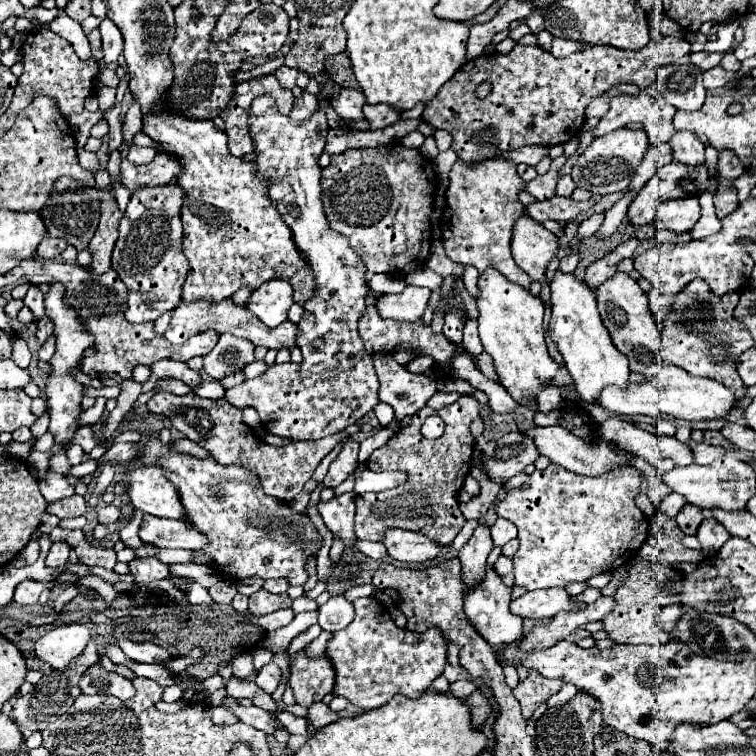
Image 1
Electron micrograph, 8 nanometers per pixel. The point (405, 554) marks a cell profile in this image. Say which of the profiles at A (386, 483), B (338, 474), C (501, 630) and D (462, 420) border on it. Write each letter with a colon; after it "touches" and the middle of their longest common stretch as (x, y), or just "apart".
A: apart
B: apart
C: apart
D: touches (413, 531)

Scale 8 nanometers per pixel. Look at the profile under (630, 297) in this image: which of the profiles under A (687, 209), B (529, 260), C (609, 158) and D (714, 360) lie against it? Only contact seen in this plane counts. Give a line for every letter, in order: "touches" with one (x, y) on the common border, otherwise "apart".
A: apart
B: apart
C: apart
D: touches (660, 346)

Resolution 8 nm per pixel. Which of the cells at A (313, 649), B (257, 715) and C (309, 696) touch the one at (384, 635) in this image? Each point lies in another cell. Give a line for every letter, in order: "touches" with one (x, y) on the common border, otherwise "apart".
A: touches (325, 644)
B: apart
C: touches (331, 669)

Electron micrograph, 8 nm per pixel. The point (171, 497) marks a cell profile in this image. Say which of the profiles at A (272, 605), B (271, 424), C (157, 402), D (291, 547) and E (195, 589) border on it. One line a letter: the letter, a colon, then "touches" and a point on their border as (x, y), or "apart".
A: apart
B: apart
C: apart
D: touches (172, 484)
E: apart

